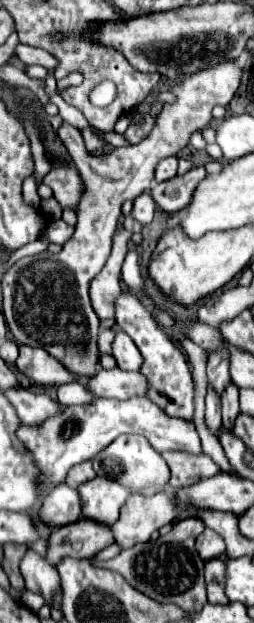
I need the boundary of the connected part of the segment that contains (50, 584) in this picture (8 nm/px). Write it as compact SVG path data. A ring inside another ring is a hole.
M26 550L26 554L20 560L20 572L26 580L26 588L42 594L46 602L50 602L50 596L60 586L56 568L50 566L44 558L40 558L34 550Z

